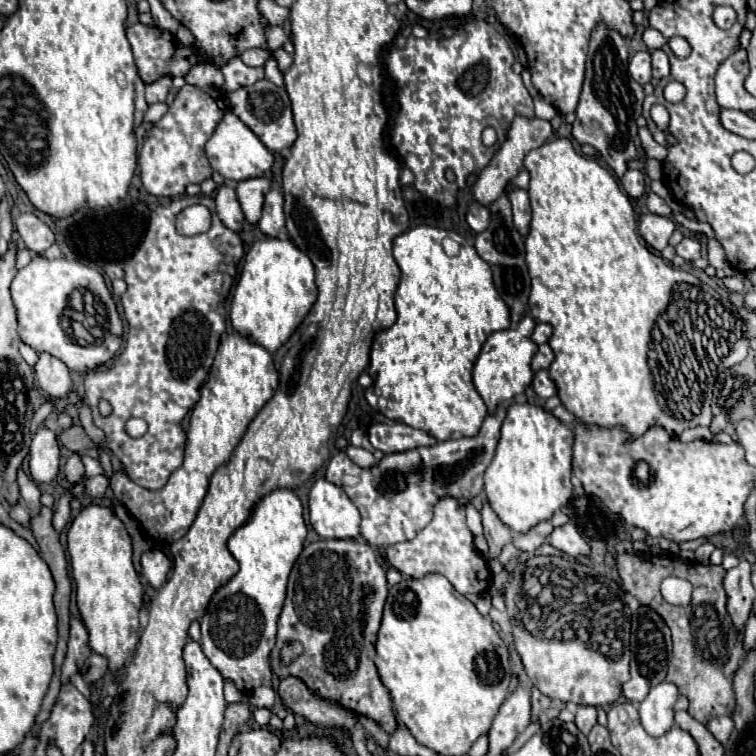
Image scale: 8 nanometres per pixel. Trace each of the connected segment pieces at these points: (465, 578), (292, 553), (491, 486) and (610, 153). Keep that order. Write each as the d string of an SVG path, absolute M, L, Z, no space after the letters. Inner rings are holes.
M443 496L435 504L433 522L429 522L429 526L425 526L413 540L407 540L403 544L393 544L387 548L387 560L401 574L415 580L433 572L443 574L461 594L477 596L491 586L491 572L487 560L477 552L473 544L473 534L465 524L463 506L449 496Z
M277 488L251 508L249 520L227 540L229 552L239 562L239 572L217 588L201 616L201 648L223 678L237 678L235 682L245 694L263 684L271 686L269 654L275 646L277 618L285 600L289 572L303 550L307 534L299 496L291 488Z
M513 402L501 426L501 440L489 468L485 470L485 496L503 524L513 532L527 532L537 522L549 520L571 498L573 432L553 412Z
M603 24L597 26L589 44L583 92L577 104L577 120L573 122L571 132L579 144L591 144L619 178L625 174L631 160L639 160L637 118L641 116L645 100L643 86L637 84L633 76L629 76L627 58L627 40L613 30L607 30Z

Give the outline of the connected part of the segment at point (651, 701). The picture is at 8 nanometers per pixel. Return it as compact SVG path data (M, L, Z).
M661 682L653 686L645 700L639 702L641 724L647 734L661 736L669 728L675 726L673 722L673 706L677 702L677 686L671 682Z

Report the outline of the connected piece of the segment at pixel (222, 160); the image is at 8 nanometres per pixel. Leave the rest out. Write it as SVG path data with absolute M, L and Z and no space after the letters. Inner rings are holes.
M225 112L221 122L217 124L217 128L213 130L211 138L207 140L205 152L207 152L209 164L225 180L235 180L235 182L241 182L241 180L253 178L253 176L261 176L273 164L273 154L263 146L263 142L233 112Z

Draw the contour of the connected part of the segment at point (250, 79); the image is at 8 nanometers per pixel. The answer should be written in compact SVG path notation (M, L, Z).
M235 56L233 60L227 60L227 64L221 66L221 72L225 76L225 90L231 92L231 90L237 90L241 86L247 86L247 84L253 84L255 80L263 78L265 76L265 68L259 66L259 68L249 68L241 62L239 56Z

